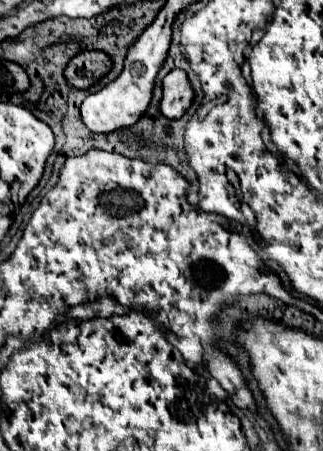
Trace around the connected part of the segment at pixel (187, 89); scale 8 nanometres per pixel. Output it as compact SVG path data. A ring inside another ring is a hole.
M172 70L162 80L162 100L160 100L160 112L166 118L180 118L194 98L192 86L184 74L184 70Z

